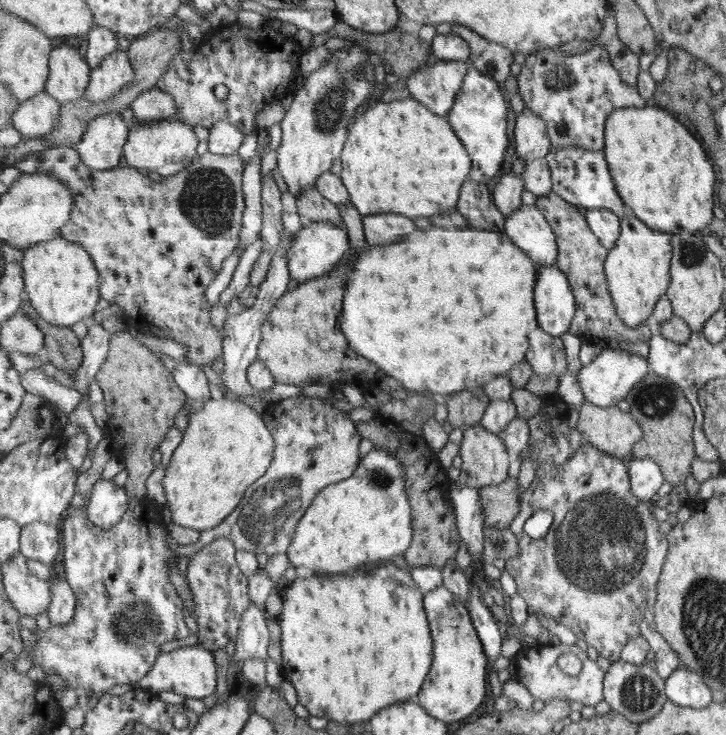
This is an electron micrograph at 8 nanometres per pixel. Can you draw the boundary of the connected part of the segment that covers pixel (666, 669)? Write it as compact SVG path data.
M645 621L639 624L641 635L651 644L654 662L658 674L669 679L678 669L682 668L679 654L663 638L657 629L650 629Z

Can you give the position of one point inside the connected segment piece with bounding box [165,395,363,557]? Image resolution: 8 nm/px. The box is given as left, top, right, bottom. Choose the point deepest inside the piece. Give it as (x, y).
(317, 445)

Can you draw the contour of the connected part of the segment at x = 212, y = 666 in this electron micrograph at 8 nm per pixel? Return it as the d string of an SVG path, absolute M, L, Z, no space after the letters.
M201 645L180 647L169 653L162 653L154 665L154 668L137 683L130 685L131 689L137 691L149 691L154 694L161 692L174 692L187 698L202 699L205 696L215 694L217 690L217 664L213 658L213 652Z

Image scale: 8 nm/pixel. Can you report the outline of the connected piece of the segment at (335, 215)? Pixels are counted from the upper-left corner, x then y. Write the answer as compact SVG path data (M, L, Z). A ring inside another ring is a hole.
M316 186L309 188L301 197L298 197L296 205L297 214L307 219L308 222L333 222L336 226L347 228L341 215L341 209L324 198Z

